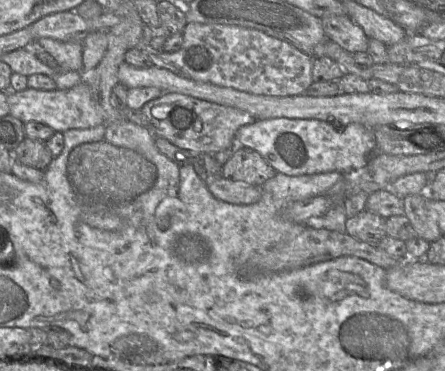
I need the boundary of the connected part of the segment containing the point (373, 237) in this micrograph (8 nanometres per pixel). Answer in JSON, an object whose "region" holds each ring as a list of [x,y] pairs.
{"region":[[[364,210],[347,218],[345,233],[359,241],[377,245],[386,236],[386,219]]]}

